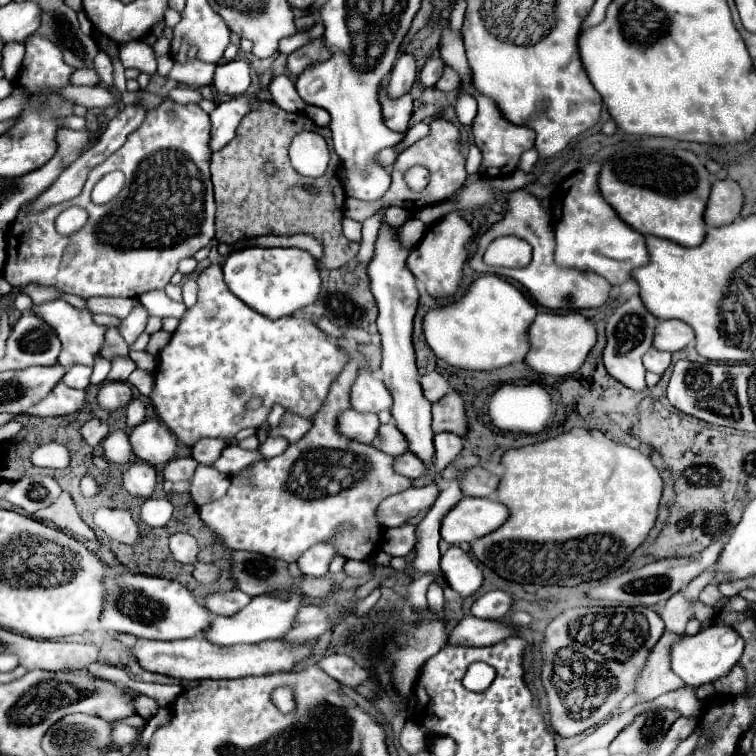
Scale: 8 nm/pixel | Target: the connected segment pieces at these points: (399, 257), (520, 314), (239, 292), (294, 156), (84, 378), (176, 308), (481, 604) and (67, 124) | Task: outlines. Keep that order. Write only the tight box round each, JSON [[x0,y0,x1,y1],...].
[[368,221,434,465],[424,275,538,371],[224,247,320,319],[290,131,330,177],[62,363,92,389],[140,291,186,319],[472,591,514,619],[59,115,86,130]]

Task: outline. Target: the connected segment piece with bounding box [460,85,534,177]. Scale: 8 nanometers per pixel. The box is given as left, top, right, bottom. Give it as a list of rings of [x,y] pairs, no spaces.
[[[462,85],[460,93],[470,93],[478,101],[478,115],[472,123],[472,133],[474,133],[474,141],[480,147],[482,157],[484,157],[482,165],[480,165],[480,175],[484,175],[484,177],[512,175],[518,169],[520,155],[534,147],[534,131],[530,127],[520,127],[520,125],[508,123],[508,119],[504,119],[500,115],[496,101],[486,95],[480,95],[474,85]]]

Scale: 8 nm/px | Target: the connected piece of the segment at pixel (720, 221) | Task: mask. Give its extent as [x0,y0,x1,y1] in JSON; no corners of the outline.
[704,179,742,227]

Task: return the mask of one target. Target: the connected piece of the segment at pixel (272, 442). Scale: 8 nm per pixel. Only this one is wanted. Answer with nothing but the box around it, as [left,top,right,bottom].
[258,437,290,459]

